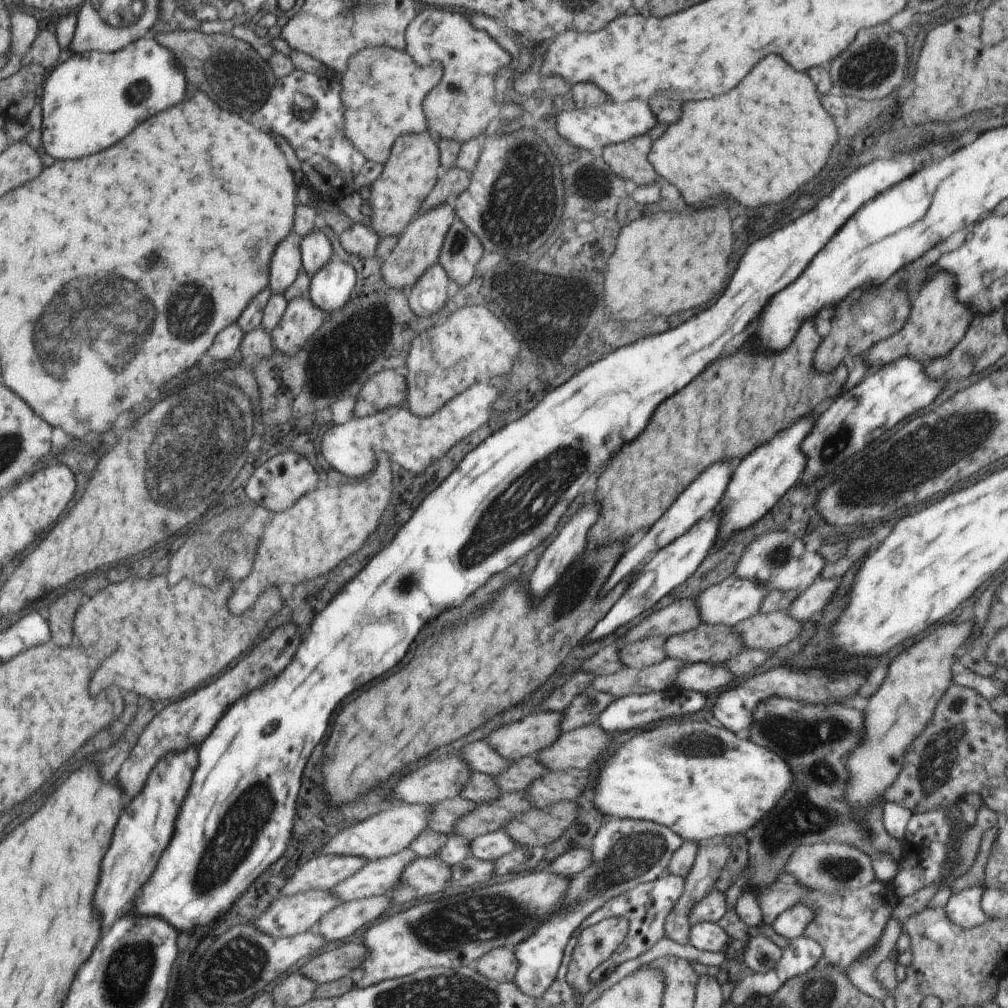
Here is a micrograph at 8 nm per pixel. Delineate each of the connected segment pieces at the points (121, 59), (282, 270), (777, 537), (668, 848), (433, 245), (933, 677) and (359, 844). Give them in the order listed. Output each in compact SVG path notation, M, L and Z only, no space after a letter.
M153 34L140 37L113 53L72 53L68 60L48 71L42 85L41 140L45 151L56 160L68 160L106 150L130 134L146 118L180 104L186 96L186 86L186 70L179 63L178 56L170 47L162 46Z
M292 230L280 244L277 244L269 264L268 286L272 295L283 295L303 268L301 240L302 237Z
M774 530L747 545L736 567L736 574L743 579L764 585L770 591L798 591L803 593L820 576L828 561L818 553L808 549L790 530Z
M612 817L593 838L592 864L569 880L569 889L557 907L539 927L515 950L519 962L513 982L524 994L540 999L557 977L568 939L573 930L609 899L638 886L655 881L667 872L672 855L684 843L683 838L667 826L645 820Z
M447 202L434 207L423 215L418 214L404 232L398 234L397 245L388 258L380 263L381 277L385 284L397 291L411 290L428 268L438 264L446 233L456 218L455 210Z
M970 620L960 624L942 624L894 658L884 684L864 708L866 738L846 762L846 768L850 770L850 788L846 798L852 807L869 807L870 803L884 797L885 790L892 786L903 767L903 756L909 744L920 736L938 701L952 685L956 650L970 638L972 628L974 622Z
M402 802L391 804L380 814L360 820L358 824L344 830L344 832L338 832L321 854L357 856L368 861L398 854L401 850L408 849L412 842L429 828L432 811L431 804Z

